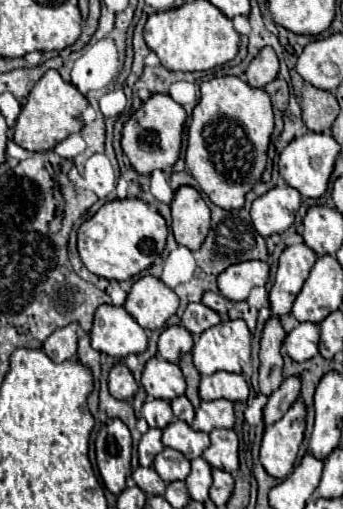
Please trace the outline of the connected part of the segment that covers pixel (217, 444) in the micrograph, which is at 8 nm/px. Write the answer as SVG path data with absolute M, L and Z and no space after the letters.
M214 429L210 433L210 447L202 457L218 469L236 473L238 469L238 435L234 429Z

